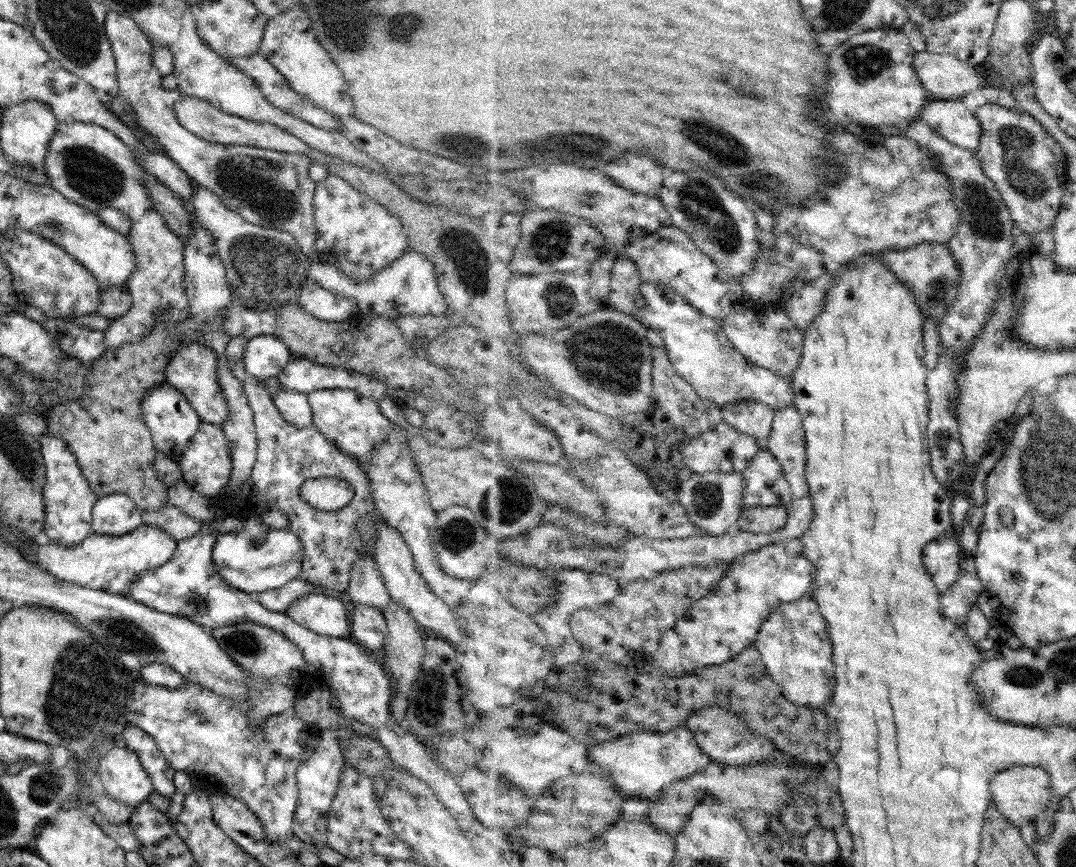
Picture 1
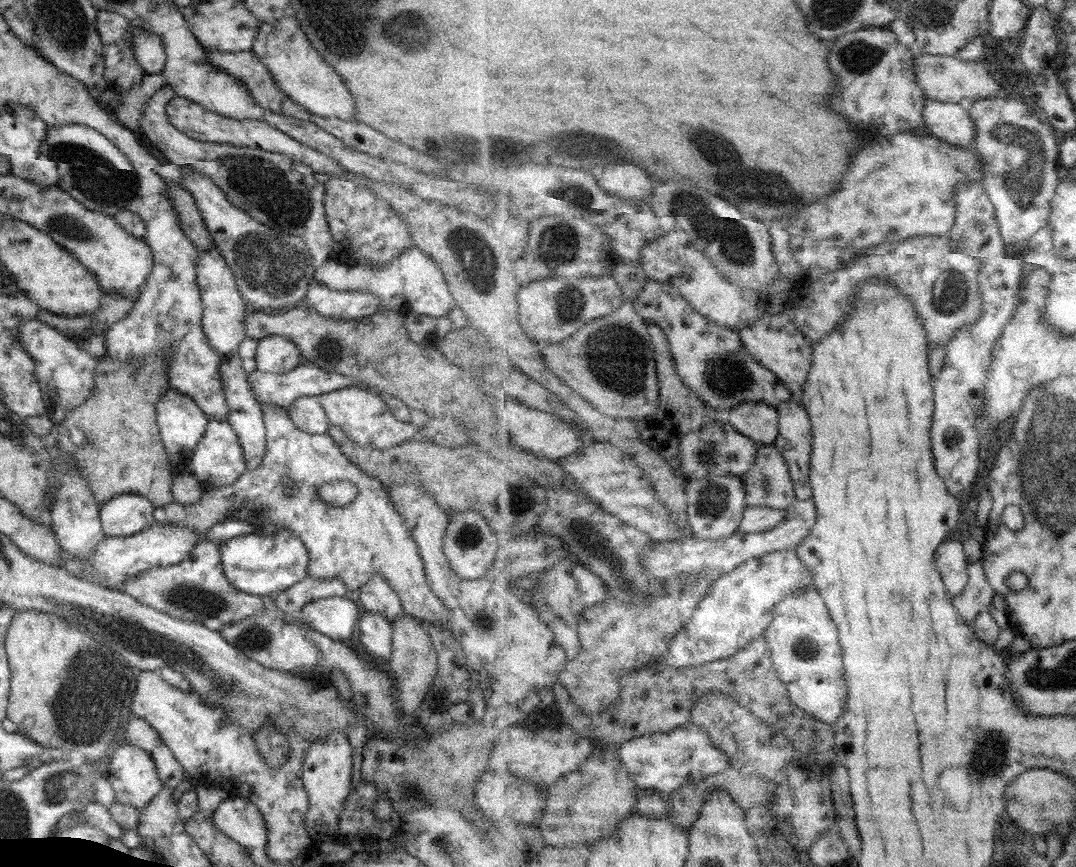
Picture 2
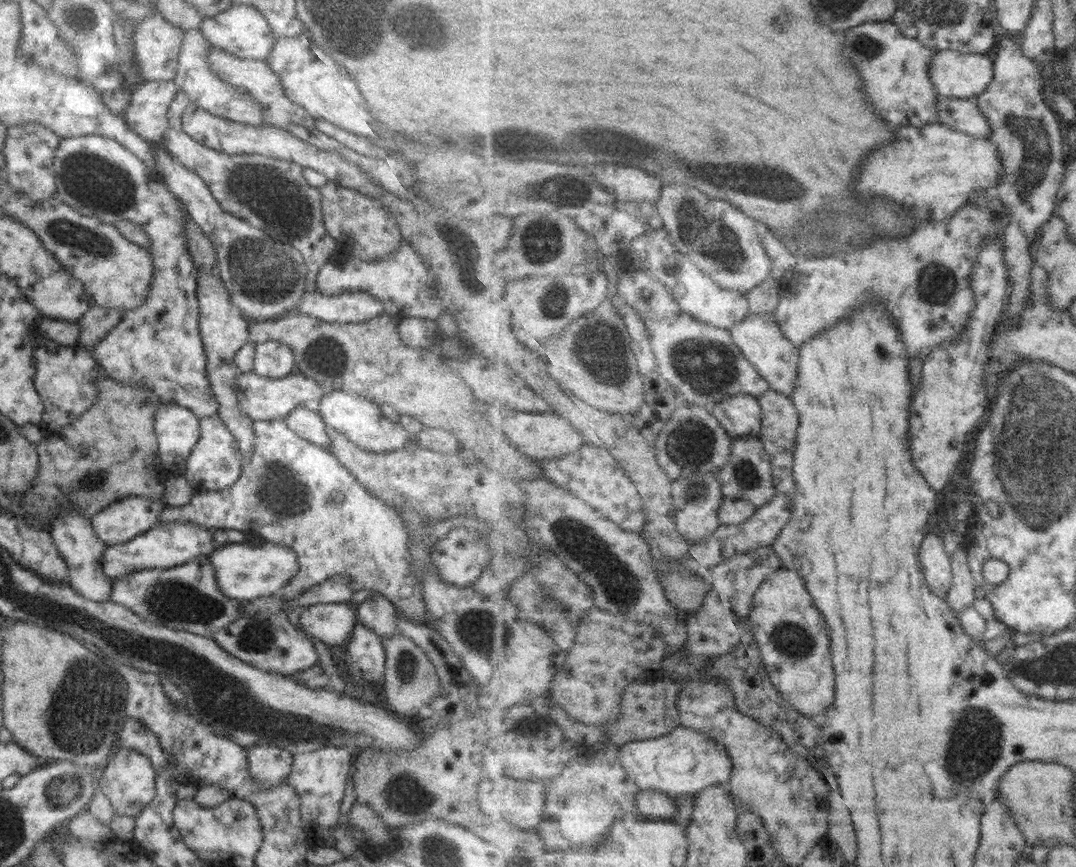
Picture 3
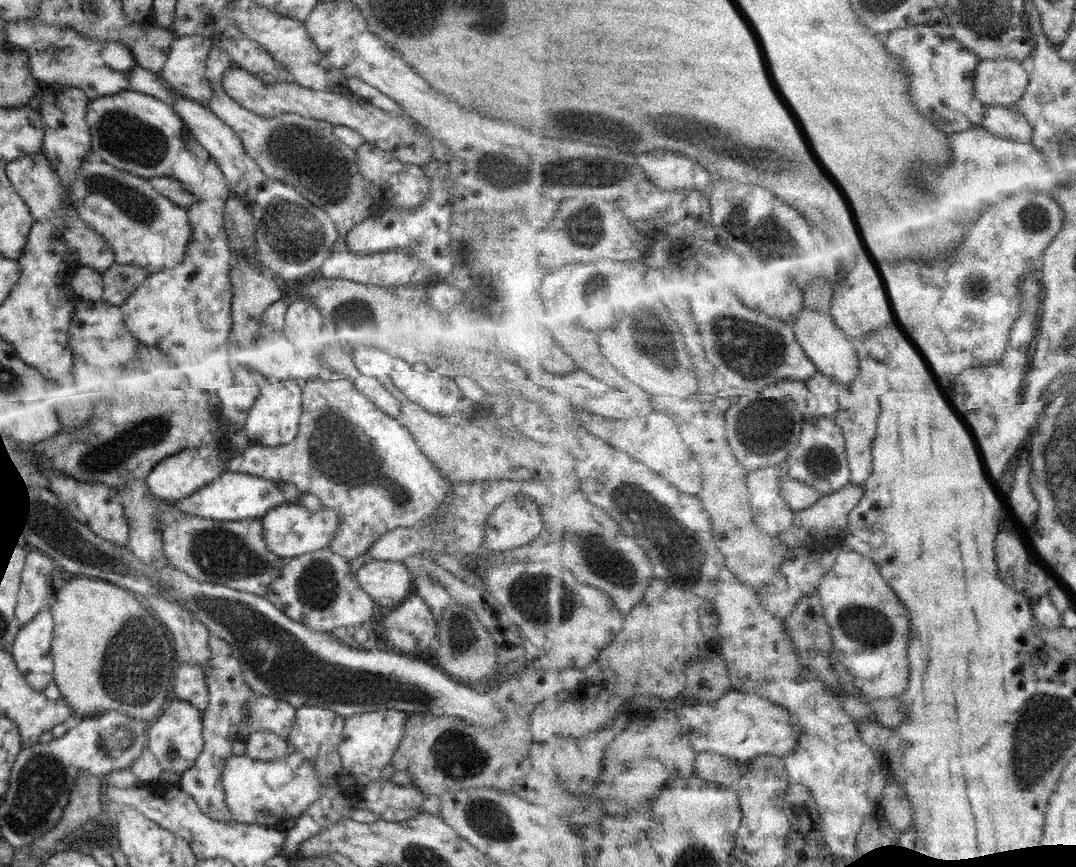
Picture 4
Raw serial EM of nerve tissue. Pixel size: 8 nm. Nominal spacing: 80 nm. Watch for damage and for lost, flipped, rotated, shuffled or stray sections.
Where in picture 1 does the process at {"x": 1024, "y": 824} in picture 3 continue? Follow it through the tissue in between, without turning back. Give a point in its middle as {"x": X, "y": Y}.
{"x": 1023, "y": 792}

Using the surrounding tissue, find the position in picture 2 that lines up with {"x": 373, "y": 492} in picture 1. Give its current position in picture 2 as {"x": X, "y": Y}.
{"x": 383, "y": 493}

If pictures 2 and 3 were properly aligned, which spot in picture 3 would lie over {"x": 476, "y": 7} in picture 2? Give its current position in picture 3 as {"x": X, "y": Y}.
{"x": 481, "y": 1}

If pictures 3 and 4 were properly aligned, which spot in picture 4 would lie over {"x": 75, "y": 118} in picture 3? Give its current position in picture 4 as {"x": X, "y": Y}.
{"x": 111, "y": 73}

